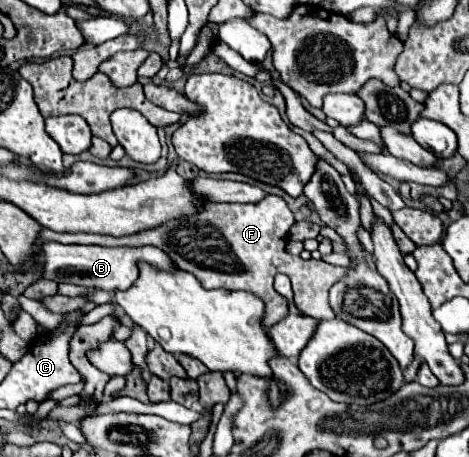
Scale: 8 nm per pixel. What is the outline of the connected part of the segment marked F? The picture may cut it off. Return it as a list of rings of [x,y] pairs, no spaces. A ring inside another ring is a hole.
[[[268,195],[258,203],[206,203],[204,209],[180,221],[170,221],[162,227],[148,229],[144,233],[128,235],[128,237],[110,237],[110,235],[70,235],[58,233],[60,243],[96,243],[106,247],[116,245],[154,245],[170,255],[170,259],[184,271],[192,273],[202,287],[206,289],[230,289],[230,291],[248,291],[260,297],[266,305],[264,325],[270,327],[288,313],[288,301],[274,291],[274,275],[284,273],[292,281],[294,303],[300,313],[316,319],[334,319],[334,311],[328,303],[330,285],[338,283],[348,267],[330,265],[326,261],[304,261],[302,257],[294,257],[286,253],[286,237],[290,227],[294,225],[294,213],[288,203],[278,195]]]

